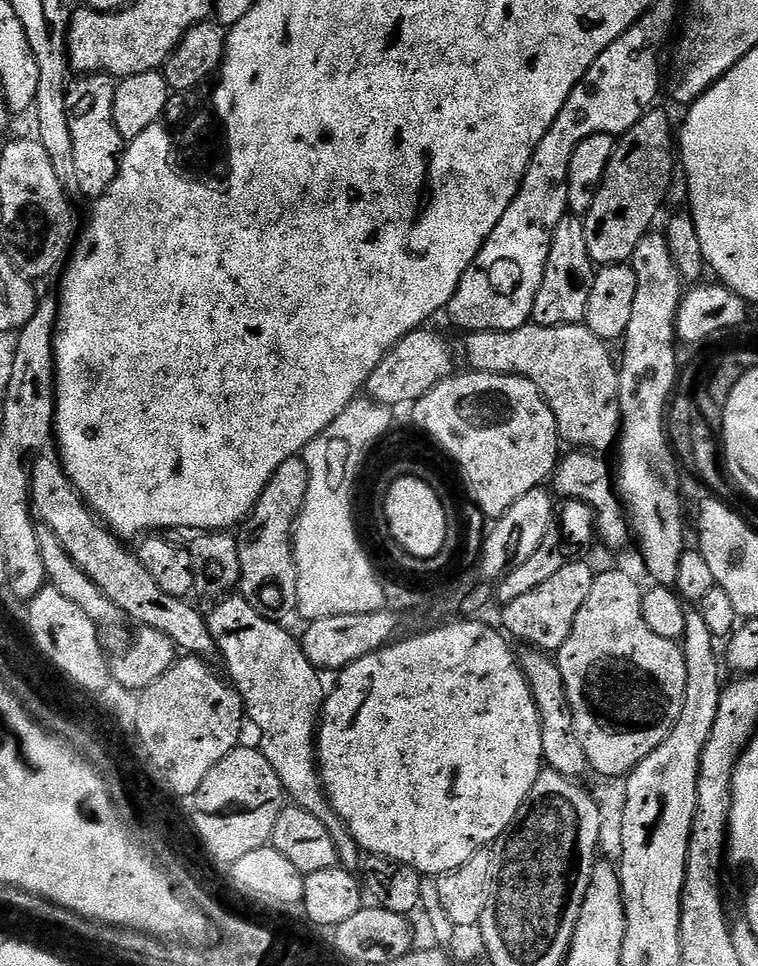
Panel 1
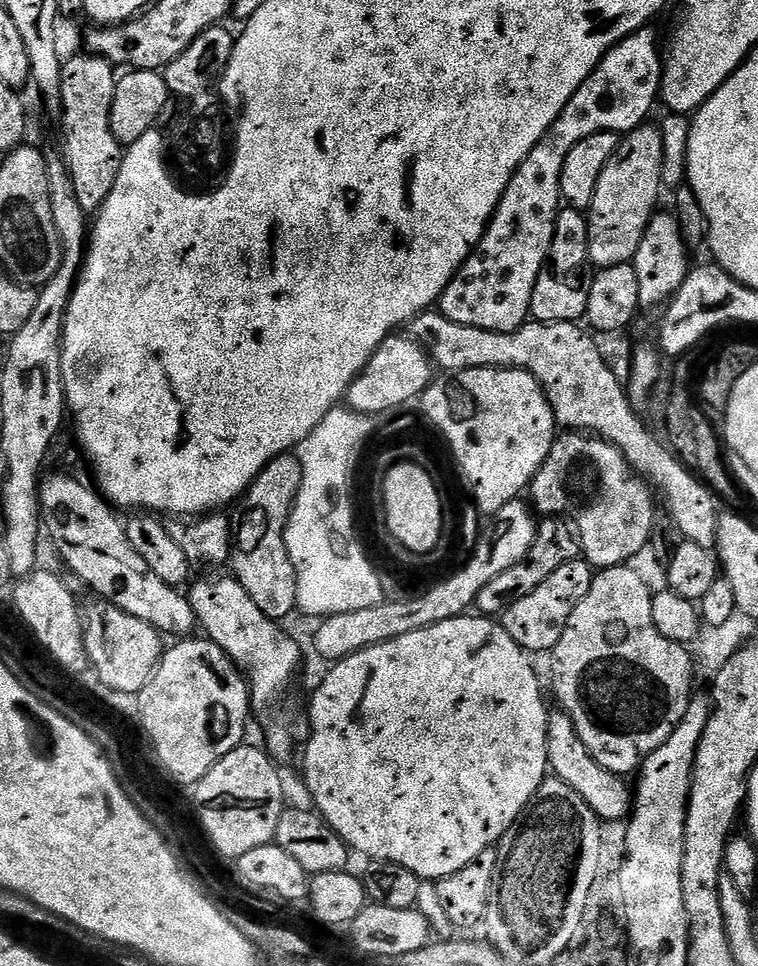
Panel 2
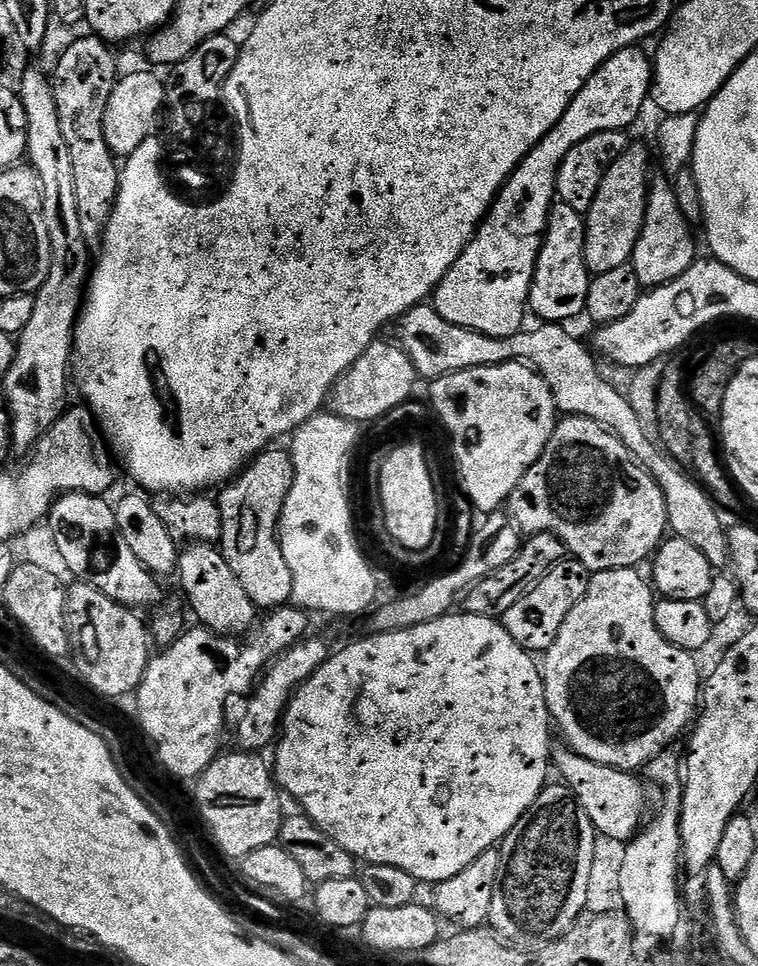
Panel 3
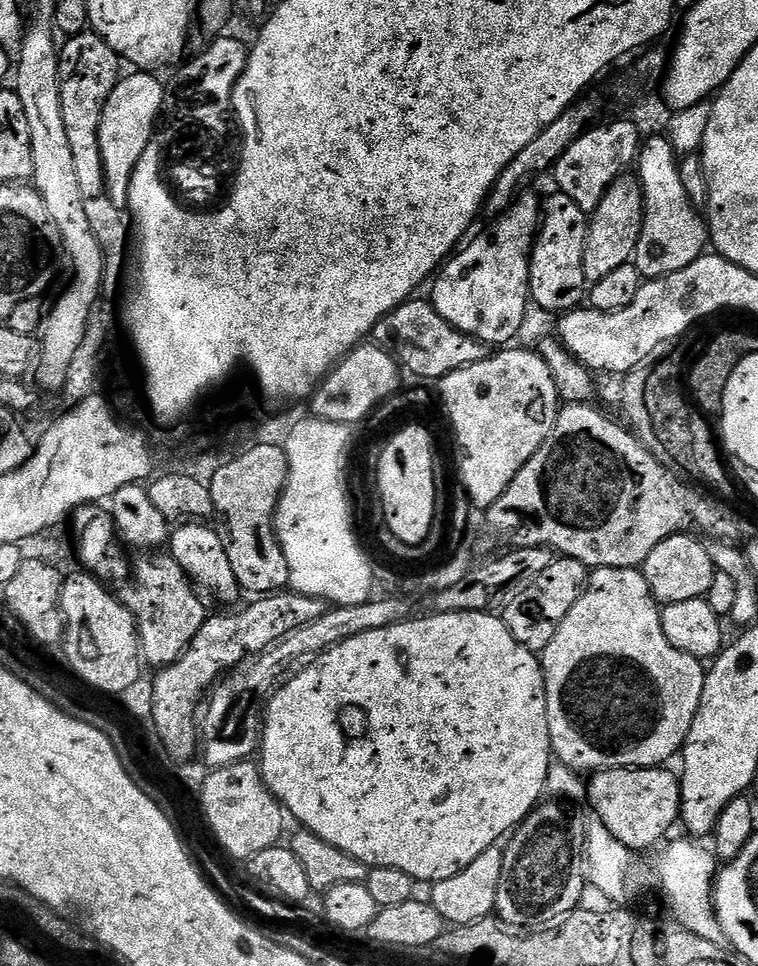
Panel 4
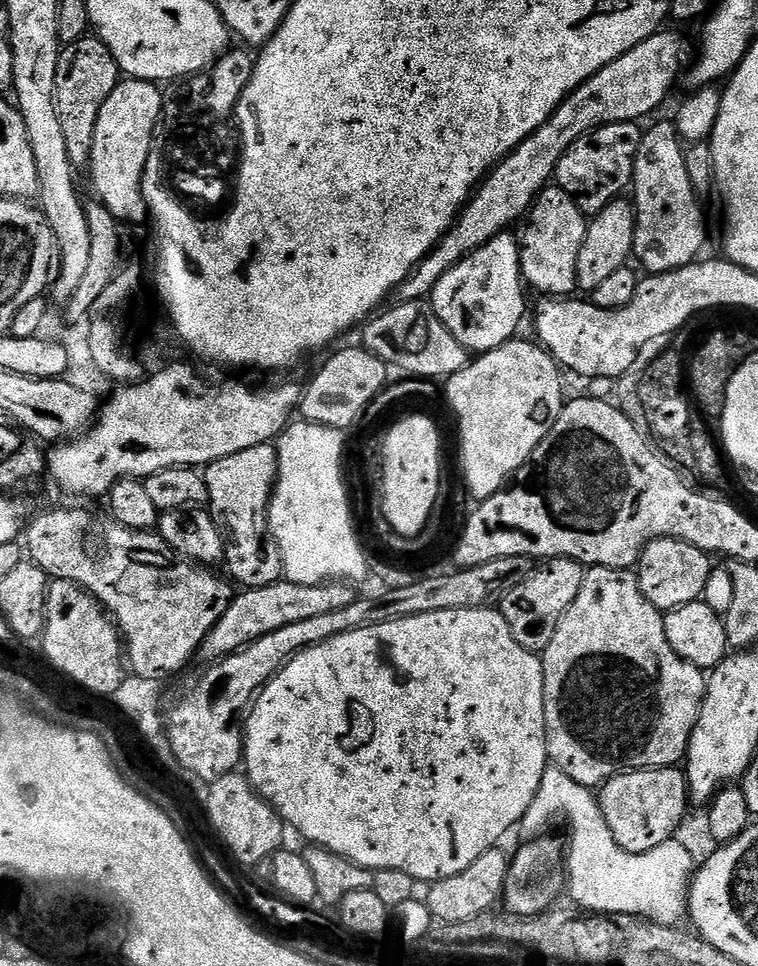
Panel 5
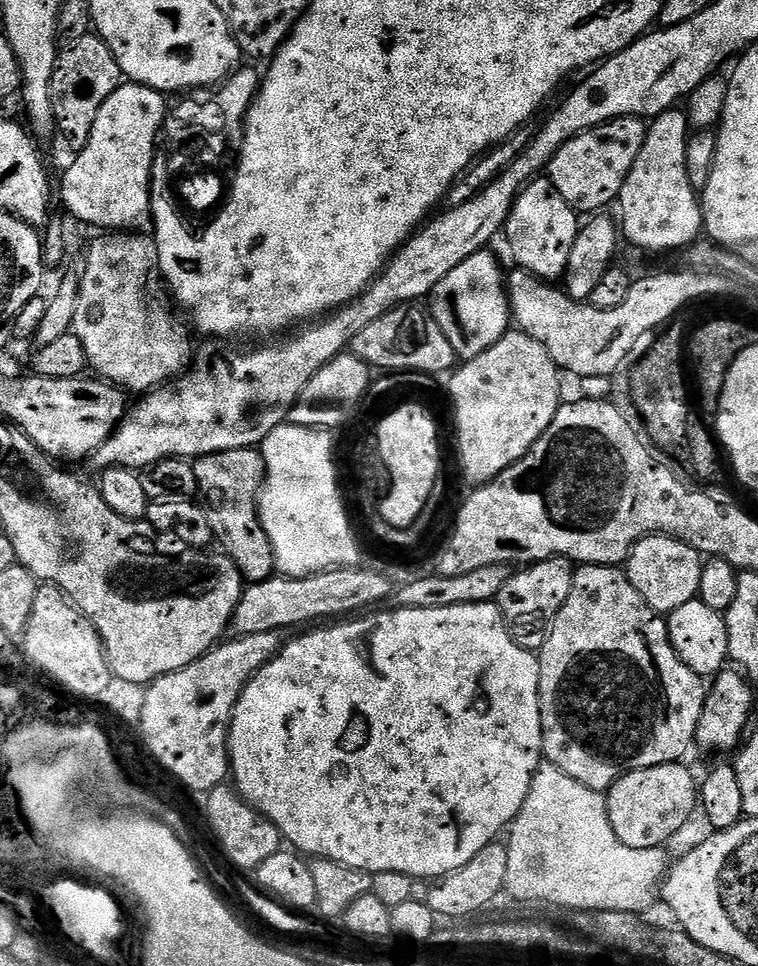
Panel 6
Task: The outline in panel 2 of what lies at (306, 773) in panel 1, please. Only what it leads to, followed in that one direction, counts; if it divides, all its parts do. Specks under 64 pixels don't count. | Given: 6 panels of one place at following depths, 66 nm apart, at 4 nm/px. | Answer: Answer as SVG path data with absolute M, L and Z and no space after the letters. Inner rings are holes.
M227 575L191 585L190 599L196 623L201 629L204 627L203 635L222 646L224 653L242 670L250 689L252 712L260 715L264 723L266 751L273 760L283 762L298 748L298 740L296 744L296 736L292 733L292 716L284 703L300 668L300 648L280 629L283 627L277 621L266 618L266 614L258 610L254 598L242 590L235 575Z

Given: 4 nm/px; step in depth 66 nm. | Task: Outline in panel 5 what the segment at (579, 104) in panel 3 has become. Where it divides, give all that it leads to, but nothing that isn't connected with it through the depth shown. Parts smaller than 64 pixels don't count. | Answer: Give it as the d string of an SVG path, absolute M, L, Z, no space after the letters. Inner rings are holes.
M511 231L495 236L486 246L474 250L462 262L455 264L450 271L442 274L442 278L434 285L430 293L432 311L458 338L463 348L469 353L483 354L500 348L517 335L520 323L524 320L524 292L526 285L520 274L520 241Z

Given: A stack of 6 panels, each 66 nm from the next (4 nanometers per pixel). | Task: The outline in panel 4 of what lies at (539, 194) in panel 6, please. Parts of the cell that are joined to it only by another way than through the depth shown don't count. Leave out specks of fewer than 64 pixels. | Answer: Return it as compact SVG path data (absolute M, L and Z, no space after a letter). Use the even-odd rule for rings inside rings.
M559 190L553 191L553 196L543 201L540 231L532 246L528 283L530 300L535 307L537 304L544 312L563 314L573 312L585 303L590 288L584 269L589 223L589 213Z

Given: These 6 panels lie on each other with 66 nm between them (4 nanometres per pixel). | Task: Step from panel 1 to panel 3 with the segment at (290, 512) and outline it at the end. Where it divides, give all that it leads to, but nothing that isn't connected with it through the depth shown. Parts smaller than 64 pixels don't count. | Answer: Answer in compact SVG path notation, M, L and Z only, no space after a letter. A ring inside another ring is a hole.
M272 446L260 453L239 476L219 489L222 534L218 547L230 570L238 577L242 590L250 594L257 609L283 608L292 599L292 575L280 545L280 515L294 486L296 467L291 451Z

